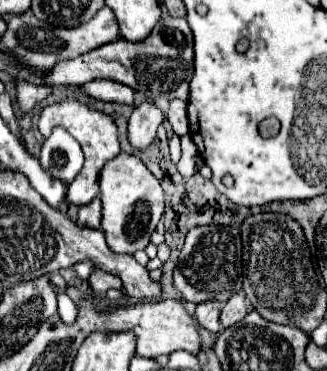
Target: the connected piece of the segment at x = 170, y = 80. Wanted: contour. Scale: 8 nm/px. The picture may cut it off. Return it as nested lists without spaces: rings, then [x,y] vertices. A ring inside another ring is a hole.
[[[164,18],[160,20],[152,34],[144,42],[116,40],[108,42],[92,52],[86,52],[74,60],[62,60],[54,70],[44,78],[46,84],[84,84],[96,78],[110,78],[122,84],[128,84],[136,92],[144,92],[150,102],[170,102],[174,98],[188,100],[190,80],[194,74],[194,40],[186,18]]]

